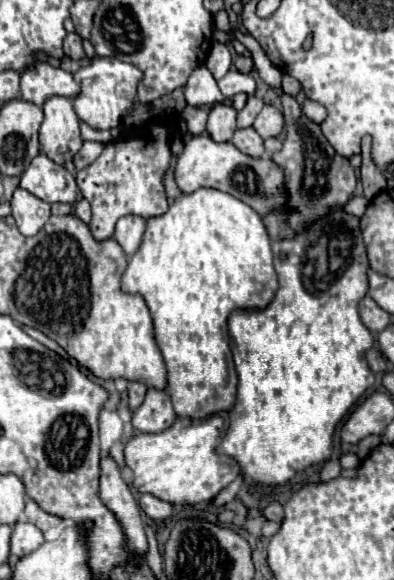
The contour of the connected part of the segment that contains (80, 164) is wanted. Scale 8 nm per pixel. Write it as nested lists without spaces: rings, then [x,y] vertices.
[[[84,142],[82,148],[80,148],[80,152],[74,156],[76,170],[82,170],[82,168],[90,166],[100,156],[102,148],[104,148],[104,144],[100,144],[100,142]]]

